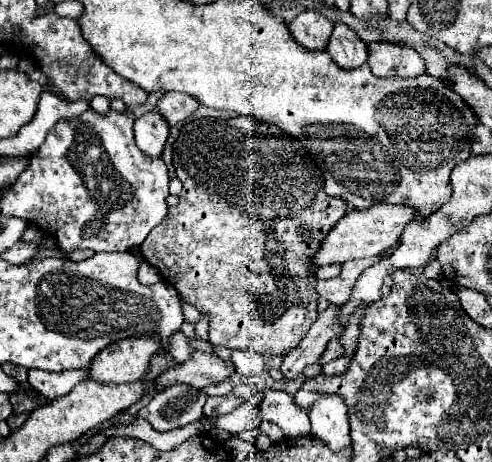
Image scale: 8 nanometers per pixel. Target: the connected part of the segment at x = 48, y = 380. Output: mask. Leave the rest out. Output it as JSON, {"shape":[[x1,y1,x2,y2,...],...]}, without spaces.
{"shape":[[72,369,72,371,60,371,60,373,50,373,50,371,30,371,28,373,28,383,42,393,46,399,56,399,82,381,88,379,88,369]]}

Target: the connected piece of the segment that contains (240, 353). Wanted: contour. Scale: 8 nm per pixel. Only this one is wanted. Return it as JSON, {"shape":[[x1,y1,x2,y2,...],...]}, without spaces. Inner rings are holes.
{"shape":[[233,349,231,359,236,371,244,376,257,375,264,369,263,357,254,351]]}

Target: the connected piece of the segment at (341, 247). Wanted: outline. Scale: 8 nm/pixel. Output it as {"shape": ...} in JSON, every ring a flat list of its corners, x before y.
{"shape":[[376,205,362,211,348,211,344,219,340,219,340,223,332,227,332,231,324,237,320,249,314,253,310,273,314,273,324,265,342,265,350,259,374,257,374,255,380,255,382,251,392,249,392,245,400,239,404,227,410,221,414,221,412,209,404,205]]}

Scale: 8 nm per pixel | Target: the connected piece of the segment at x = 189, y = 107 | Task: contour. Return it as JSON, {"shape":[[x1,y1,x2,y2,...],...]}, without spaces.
{"shape":[[164,93,158,101,158,111,164,115,164,119,170,125,176,125,178,121,184,121,200,107,200,101,184,95,184,93]]}

